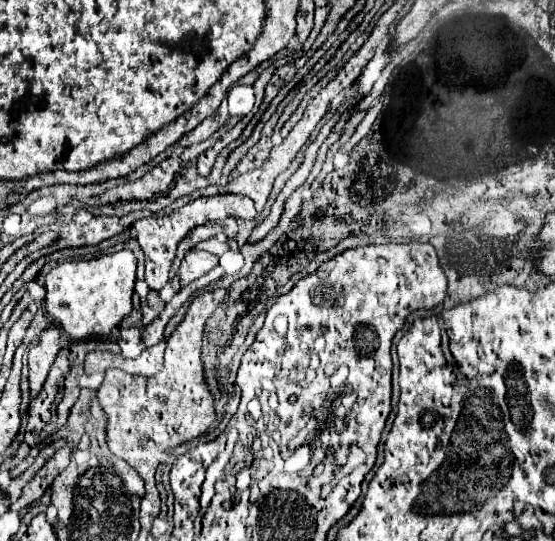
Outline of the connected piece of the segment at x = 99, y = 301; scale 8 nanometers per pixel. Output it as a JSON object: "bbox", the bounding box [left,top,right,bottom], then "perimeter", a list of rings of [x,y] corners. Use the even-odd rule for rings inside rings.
{"bbox":[45,249,135,341],"perimeter":[[[127,249],[89,261],[67,261],[57,265],[45,277],[47,315],[59,321],[65,333],[75,341],[111,335],[111,331],[133,311],[131,295],[135,267],[135,255]]]}

